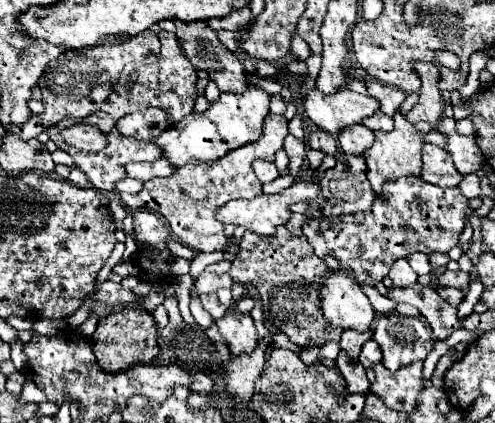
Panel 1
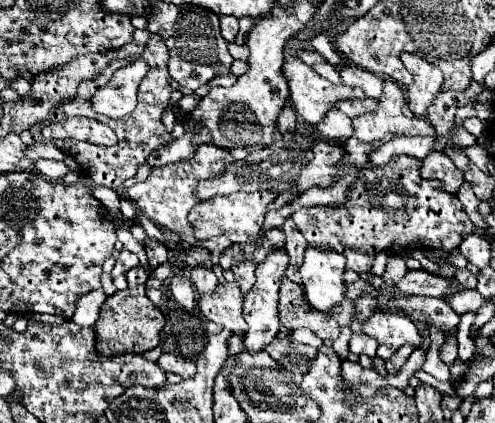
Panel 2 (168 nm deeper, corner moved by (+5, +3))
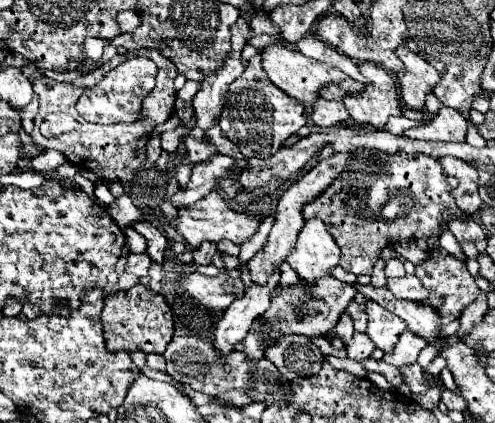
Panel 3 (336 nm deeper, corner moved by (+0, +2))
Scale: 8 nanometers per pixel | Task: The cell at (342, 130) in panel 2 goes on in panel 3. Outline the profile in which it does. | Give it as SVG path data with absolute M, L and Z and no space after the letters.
M316 99L314 107L312 107L312 121L318 127L332 127L332 125L340 125L348 119L348 111L340 101L326 101L326 99Z

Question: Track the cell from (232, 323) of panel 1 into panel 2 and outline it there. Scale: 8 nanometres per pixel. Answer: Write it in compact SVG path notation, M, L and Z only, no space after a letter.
M227 282L225 286L217 286L215 294L205 294L203 298L199 298L199 310L203 312L203 316L207 320L213 320L213 322L225 326L227 330L231 330L237 336L243 336L247 330L247 322L243 318L243 294L241 294L237 282Z

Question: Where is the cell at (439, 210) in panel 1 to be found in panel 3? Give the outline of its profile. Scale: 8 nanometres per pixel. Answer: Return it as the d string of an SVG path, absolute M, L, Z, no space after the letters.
M356 151L350 155L346 169L328 185L324 195L316 197L314 201L304 205L304 219L320 217L324 219L330 235L336 239L338 247L342 249L340 267L354 273L354 275L370 275L372 267L378 259L380 249L392 247L400 239L416 241L440 235L440 221L448 223L450 219L462 219L464 213L456 207L452 199L452 189L456 187L456 177L450 177L440 167L436 157L428 155L408 155L408 153L394 153L386 155L382 151Z

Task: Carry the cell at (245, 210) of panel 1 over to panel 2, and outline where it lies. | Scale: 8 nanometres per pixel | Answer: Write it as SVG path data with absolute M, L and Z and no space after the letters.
M259 190L259 192L253 192L253 194L233 192L229 196L213 196L211 200L195 206L195 210L191 210L191 214L189 214L191 224L195 226L195 238L199 242L203 242L203 240L209 240L211 236L223 234L231 242L237 242L237 244L253 242L261 234L267 206L273 200L275 200L275 194L271 190Z

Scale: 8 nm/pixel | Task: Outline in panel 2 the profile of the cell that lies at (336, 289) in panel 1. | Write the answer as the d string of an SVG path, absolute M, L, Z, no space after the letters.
M307 246L305 260L301 264L301 278L305 296L311 308L319 312L331 312L345 300L345 258L331 248Z

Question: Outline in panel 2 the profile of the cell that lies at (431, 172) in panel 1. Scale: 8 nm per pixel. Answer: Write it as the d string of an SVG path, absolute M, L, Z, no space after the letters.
M431 152L423 160L421 176L427 180L429 178L441 180L449 194L455 194L457 188L463 184L463 172L459 168L455 168L451 158L447 158L447 154L443 154L443 152Z

